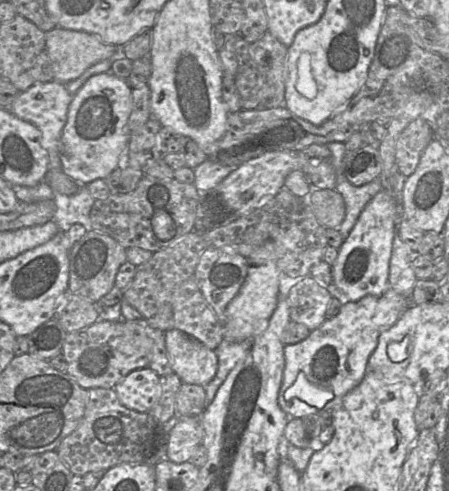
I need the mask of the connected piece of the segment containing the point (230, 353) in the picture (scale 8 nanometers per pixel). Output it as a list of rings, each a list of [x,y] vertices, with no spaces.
[[[223,339],[220,345],[215,349],[218,357],[218,368],[213,379],[205,386],[206,407],[212,403],[217,390],[226,379],[234,366],[242,361],[248,354],[250,348],[249,341],[229,341]]]

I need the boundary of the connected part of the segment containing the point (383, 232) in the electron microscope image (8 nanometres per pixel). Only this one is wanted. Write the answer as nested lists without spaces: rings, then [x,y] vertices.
[[[386,190],[378,192],[366,205],[349,235],[338,249],[332,265],[332,283],[347,301],[357,301],[365,296],[380,296],[388,288],[389,263],[392,242],[396,234],[395,200]]]

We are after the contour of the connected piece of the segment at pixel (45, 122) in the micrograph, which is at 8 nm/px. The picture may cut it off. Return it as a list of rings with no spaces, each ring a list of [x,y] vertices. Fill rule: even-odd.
[[[51,80],[37,83],[24,92],[20,92],[10,107],[10,111],[18,118],[36,126],[41,132],[42,147],[48,153],[49,169],[62,169],[59,156],[59,140],[67,121],[68,109],[73,95],[66,84]]]

